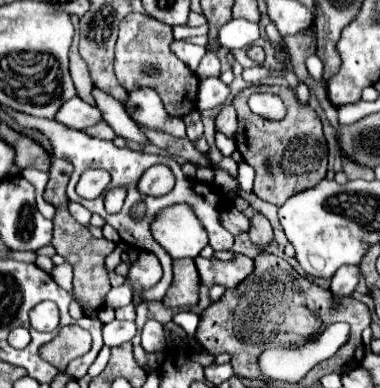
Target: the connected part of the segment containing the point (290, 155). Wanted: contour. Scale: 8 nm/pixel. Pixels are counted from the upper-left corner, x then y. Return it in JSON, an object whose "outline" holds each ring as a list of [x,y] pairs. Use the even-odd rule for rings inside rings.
{"outline":[[[278,85],[251,86],[247,90],[241,90],[235,96],[233,106],[235,106],[237,116],[239,116],[235,144],[237,144],[237,150],[241,152],[243,160],[255,168],[257,176],[255,176],[253,192],[261,200],[271,202],[275,206],[283,206],[287,198],[317,186],[325,178],[325,174],[327,174],[327,142],[323,138],[321,120],[317,118],[313,108],[303,108],[297,104],[291,88]],[[257,89],[260,92],[266,90],[271,94],[276,94],[283,100],[283,104],[287,108],[287,114],[283,120],[271,122],[263,116],[255,116],[249,110],[247,98],[255,94]]]}

